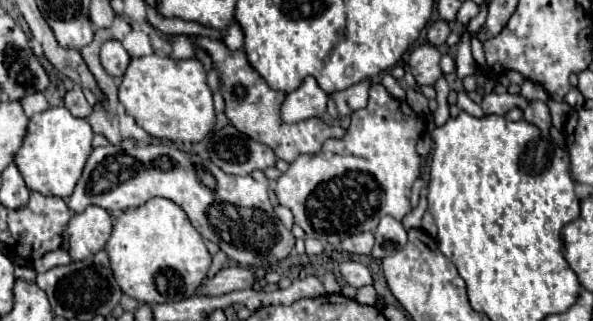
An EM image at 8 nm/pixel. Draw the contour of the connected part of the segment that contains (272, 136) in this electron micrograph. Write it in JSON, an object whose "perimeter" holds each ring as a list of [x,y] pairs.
{"perimeter":[[[194,37],[194,47],[200,47],[204,51],[210,53],[214,65],[220,71],[220,93],[224,97],[226,103],[226,117],[230,119],[230,123],[240,131],[246,133],[248,137],[268,145],[270,149],[274,149],[274,153],[278,155],[278,159],[284,159],[288,163],[292,163],[298,155],[314,155],[322,149],[322,143],[326,139],[340,139],[346,135],[344,127],[332,127],[326,125],[322,119],[306,119],[300,123],[284,123],[280,117],[280,105],[286,97],[286,93],[282,91],[274,91],[268,87],[268,83],[260,77],[260,73],[248,63],[248,57],[244,53],[244,49],[238,51],[230,51],[222,41],[212,41],[210,37]]]}

